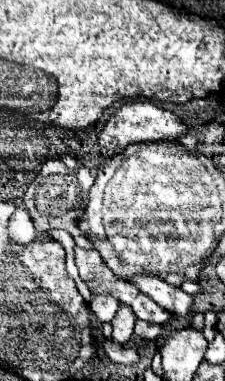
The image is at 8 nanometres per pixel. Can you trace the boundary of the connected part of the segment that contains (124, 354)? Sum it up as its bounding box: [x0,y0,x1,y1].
[104,340,140,364]

